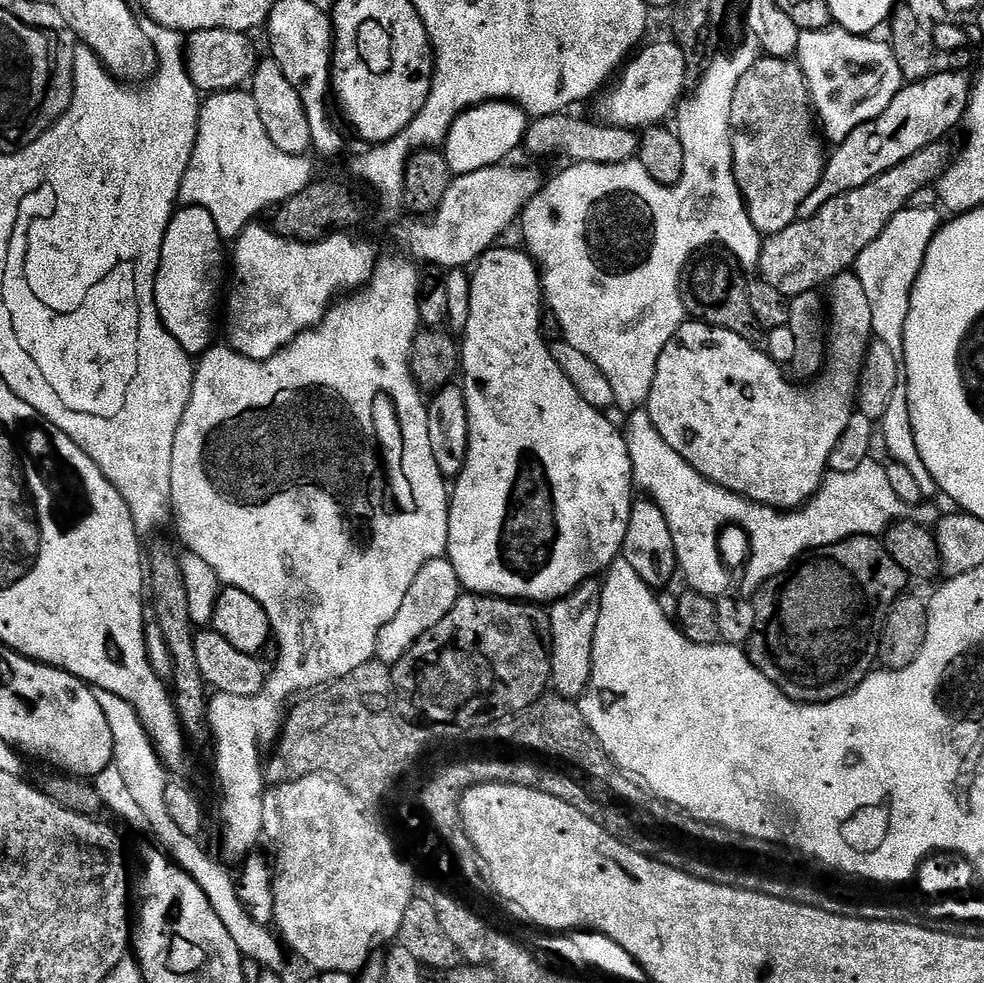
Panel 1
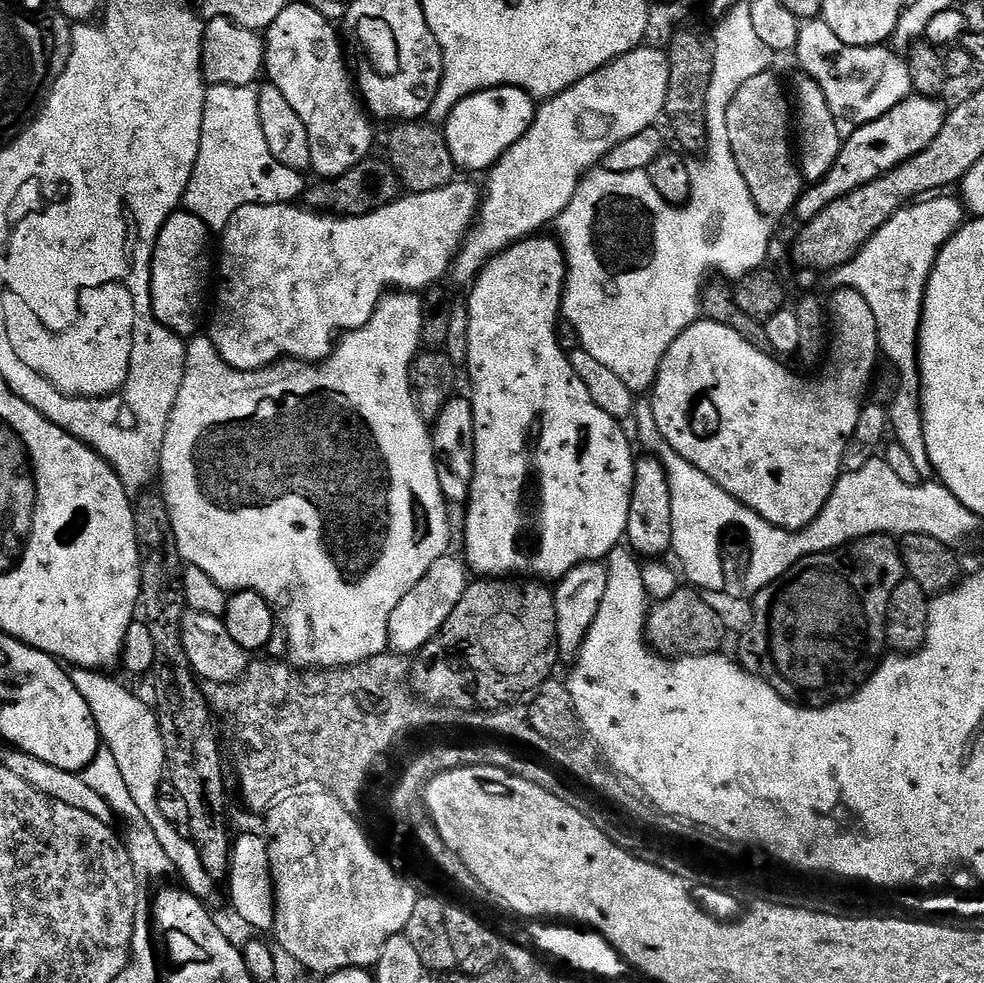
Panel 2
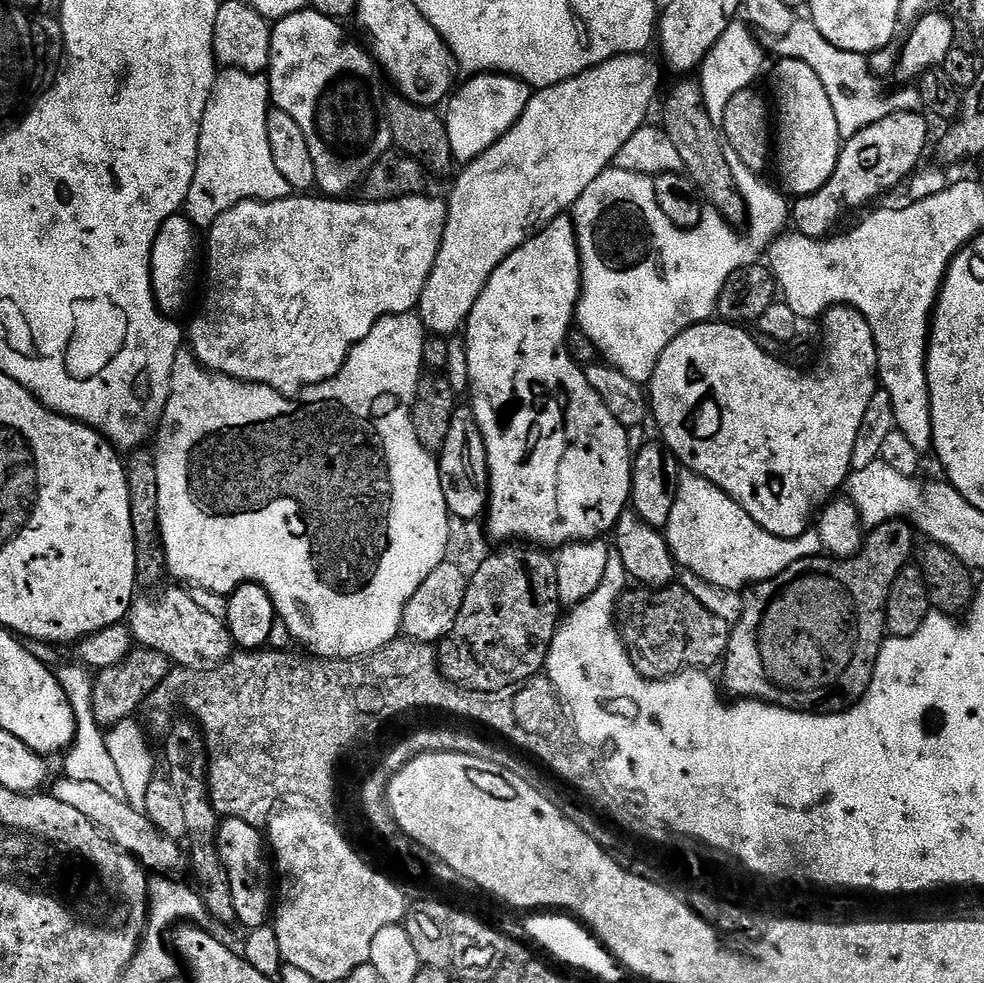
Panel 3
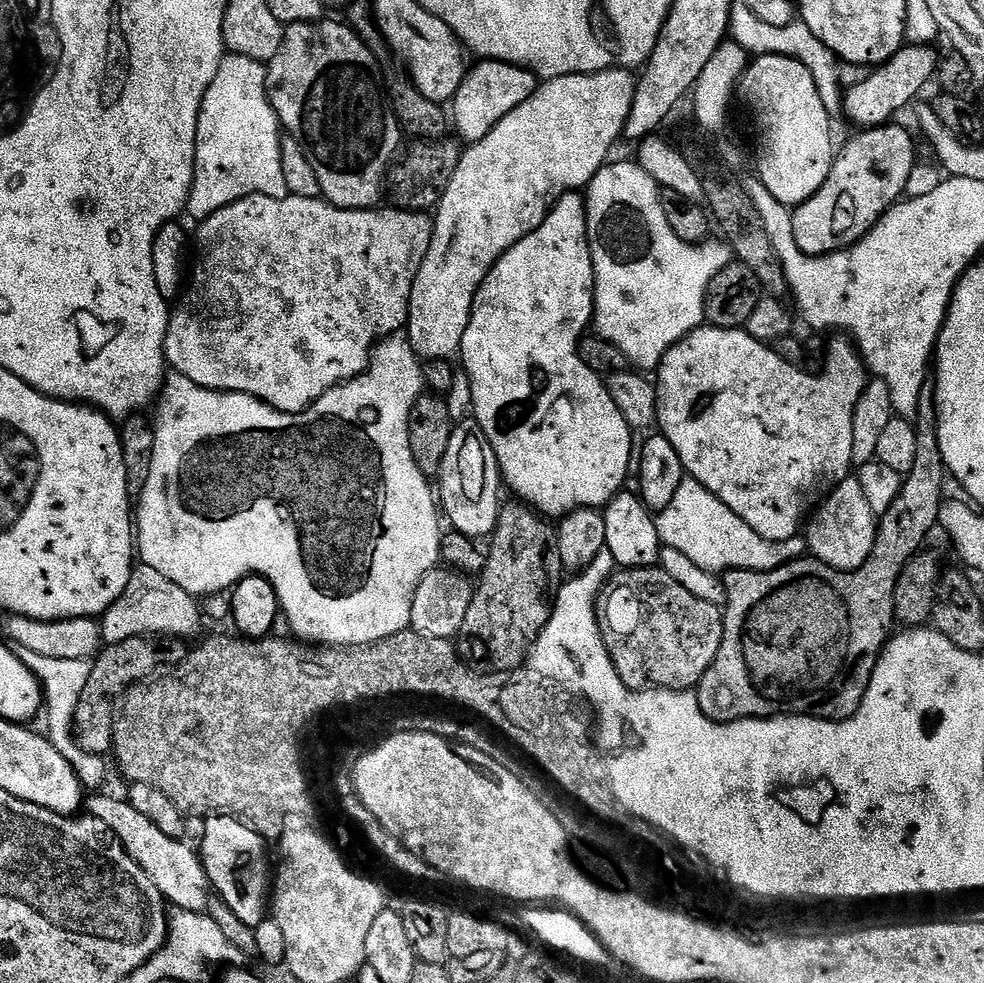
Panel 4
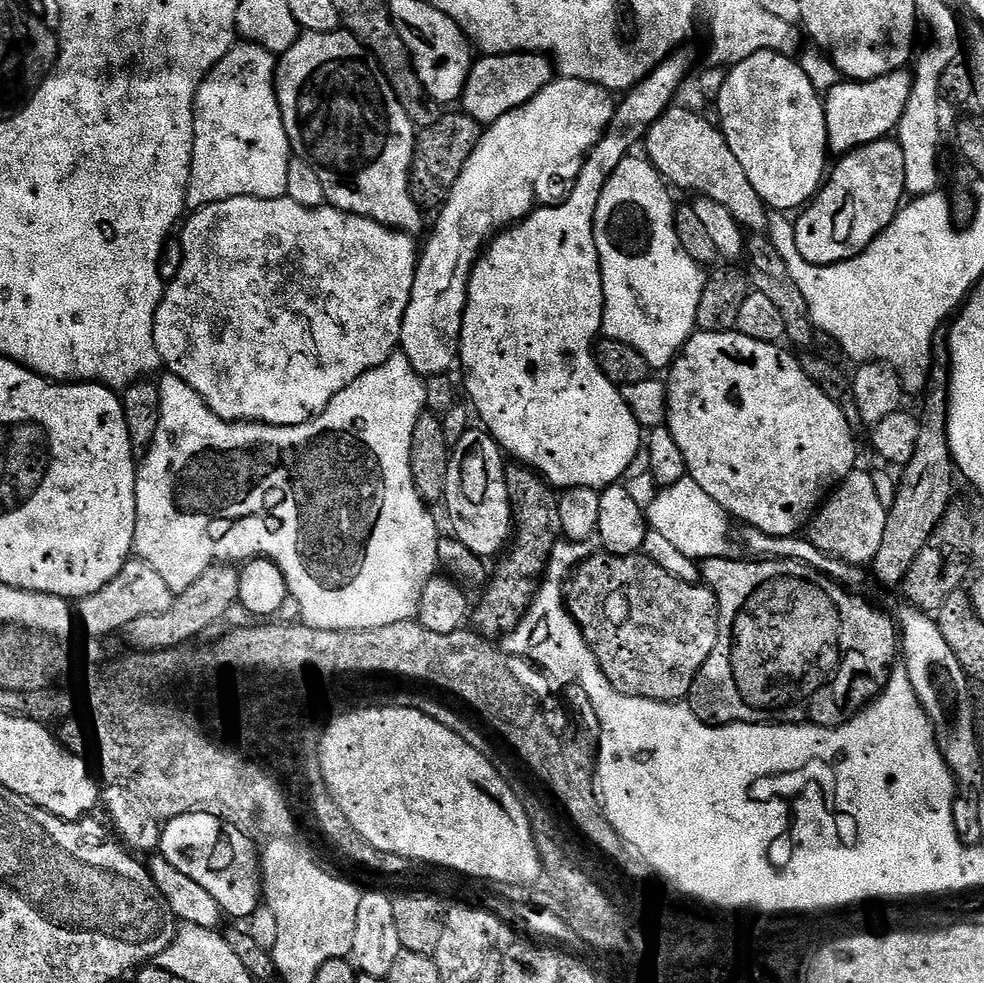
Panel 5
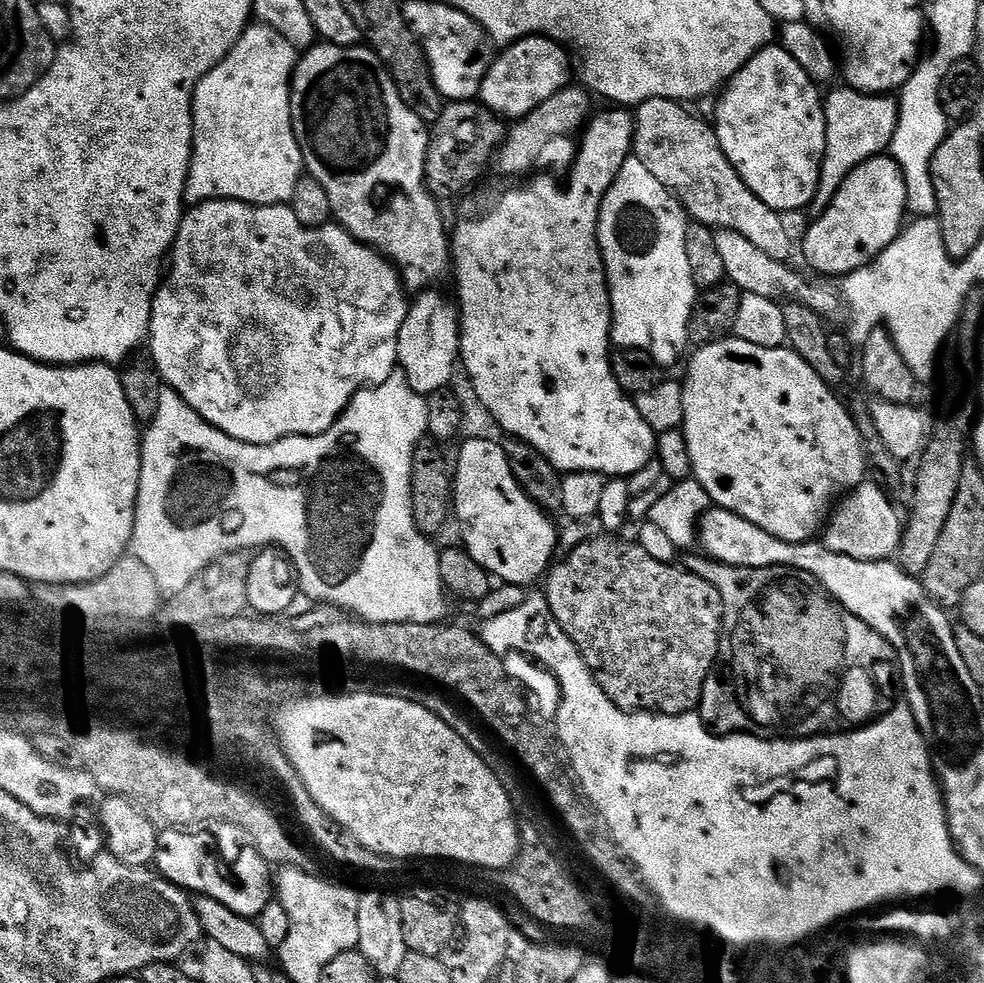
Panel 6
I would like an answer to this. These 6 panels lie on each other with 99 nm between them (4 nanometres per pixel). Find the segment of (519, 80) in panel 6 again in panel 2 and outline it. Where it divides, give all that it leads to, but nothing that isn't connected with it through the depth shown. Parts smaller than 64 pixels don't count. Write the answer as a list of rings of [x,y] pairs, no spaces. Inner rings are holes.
[[[509,84],[487,88],[462,98],[462,102],[454,106],[454,110],[442,125],[457,169],[487,173],[502,158],[502,154],[506,154],[506,150],[510,150],[514,142],[518,142],[518,138],[528,133],[536,117],[537,107],[537,101],[530,94]]]

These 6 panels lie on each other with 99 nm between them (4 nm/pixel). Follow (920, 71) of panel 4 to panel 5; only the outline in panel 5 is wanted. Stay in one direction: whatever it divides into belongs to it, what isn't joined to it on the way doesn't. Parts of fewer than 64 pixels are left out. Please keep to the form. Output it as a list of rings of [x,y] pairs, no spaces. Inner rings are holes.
[[[908,70],[891,72],[882,78],[862,80],[859,82],[840,82],[823,97],[824,117],[826,118],[826,134],[828,135],[828,151],[832,154],[852,152],[856,148],[866,146],[870,142],[878,142],[891,137],[900,127],[900,119],[906,110],[906,102],[910,102],[913,73]]]

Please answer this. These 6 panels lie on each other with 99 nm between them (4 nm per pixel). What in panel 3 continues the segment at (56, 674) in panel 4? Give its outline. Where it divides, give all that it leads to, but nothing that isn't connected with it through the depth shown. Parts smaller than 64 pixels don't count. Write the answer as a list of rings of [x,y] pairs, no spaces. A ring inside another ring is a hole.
[[[80,664],[76,666],[64,666],[57,669],[57,680],[67,696],[67,700],[74,710],[75,716],[75,738],[71,748],[67,749],[64,758],[65,777],[72,781],[96,783],[102,790],[109,792],[114,798],[125,800],[125,790],[122,778],[111,759],[110,752],[106,749],[106,742],[102,726],[94,718],[93,714],[93,686],[95,684],[93,675]]]

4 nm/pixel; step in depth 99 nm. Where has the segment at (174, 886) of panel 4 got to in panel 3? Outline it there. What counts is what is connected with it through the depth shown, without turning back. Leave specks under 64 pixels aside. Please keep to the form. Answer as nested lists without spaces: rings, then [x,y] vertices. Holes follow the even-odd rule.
[[[60,778],[53,788],[50,788],[50,795],[58,798],[58,802],[66,802],[66,806],[74,806],[90,822],[94,822],[96,828],[101,828],[120,848],[120,851],[135,856],[145,869],[156,874],[172,874],[182,860],[182,848],[177,841],[163,836],[150,822],[150,818],[144,815],[141,809],[135,808],[127,800],[114,798],[109,792],[102,790],[96,783],[72,781],[67,778]]]

